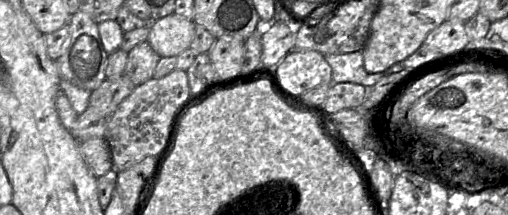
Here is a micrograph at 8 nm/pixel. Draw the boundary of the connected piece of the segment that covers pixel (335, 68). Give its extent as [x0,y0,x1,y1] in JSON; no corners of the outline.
[323,51,402,87]

